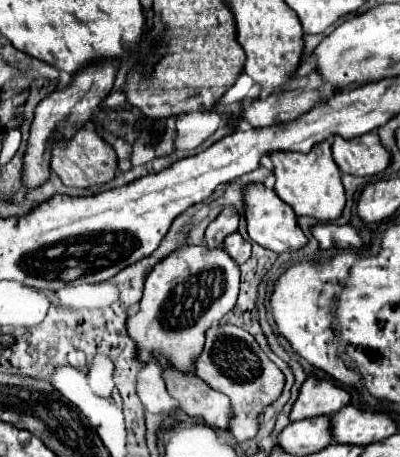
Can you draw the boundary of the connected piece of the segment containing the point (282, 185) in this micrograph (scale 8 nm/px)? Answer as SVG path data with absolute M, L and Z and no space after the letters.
M326 140L316 145L310 153L272 153L270 155L274 163L274 177L276 195L294 209L296 215L306 215L316 221L336 221L342 217L344 205L346 205L346 193L342 187L342 175L338 165L332 159L331 141Z

